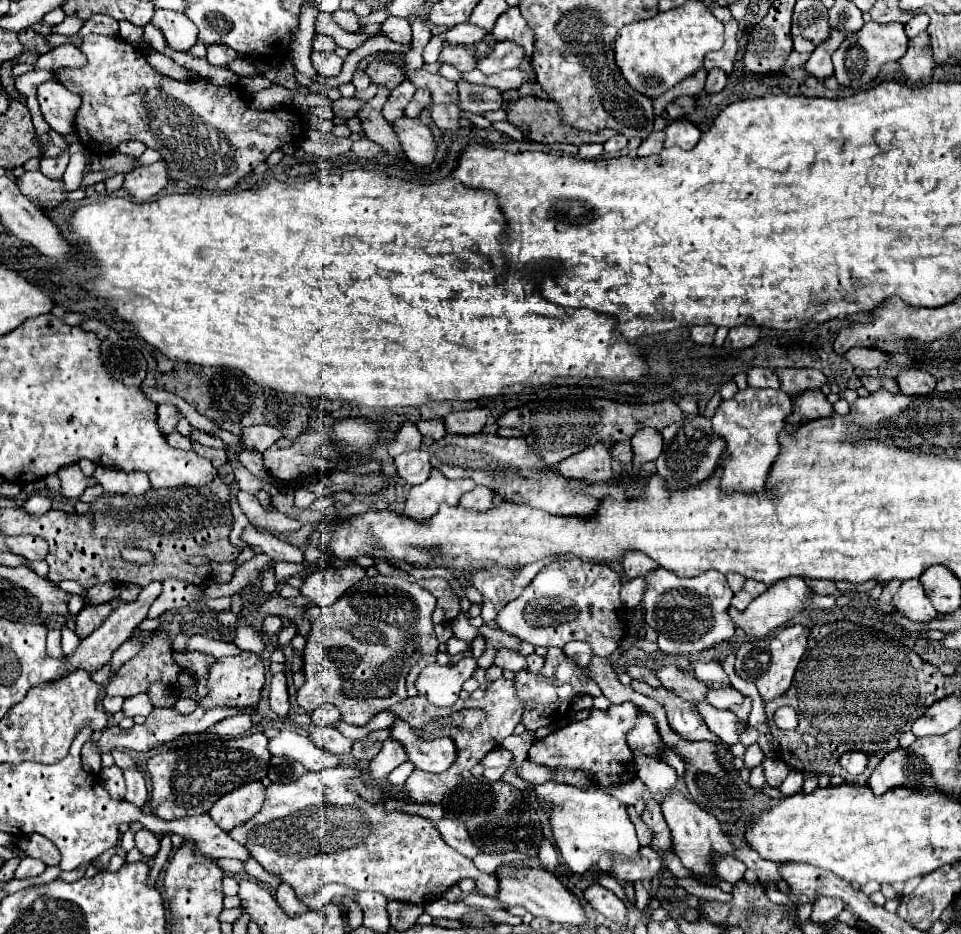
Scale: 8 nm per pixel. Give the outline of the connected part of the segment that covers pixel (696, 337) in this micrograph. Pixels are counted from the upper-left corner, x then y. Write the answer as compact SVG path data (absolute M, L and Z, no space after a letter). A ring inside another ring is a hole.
M691 327L691 339L697 343L697 345L713 345L713 335L715 335L715 327Z

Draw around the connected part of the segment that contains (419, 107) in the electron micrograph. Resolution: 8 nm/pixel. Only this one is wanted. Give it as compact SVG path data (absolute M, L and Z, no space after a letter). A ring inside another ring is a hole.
M417 89L411 103L405 107L407 117L419 117L419 113L431 105L431 93L427 89Z

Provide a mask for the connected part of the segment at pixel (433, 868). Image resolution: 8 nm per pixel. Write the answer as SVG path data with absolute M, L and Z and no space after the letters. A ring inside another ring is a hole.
M335 767L321 773L307 771L293 783L273 783L267 787L263 809L243 825L231 829L229 837L249 849L251 857L259 865L263 865L265 871L291 885L297 897L315 893L315 889L329 883L341 883L357 891L377 891L389 899L399 899L403 903L427 905L435 899L441 899L443 893L463 877L473 877L479 893L497 897L499 877L495 873L481 873L471 859L449 847L429 819L403 813L387 815L383 811L383 805L371 805L357 793L351 793L347 789L349 779L361 779L355 767Z

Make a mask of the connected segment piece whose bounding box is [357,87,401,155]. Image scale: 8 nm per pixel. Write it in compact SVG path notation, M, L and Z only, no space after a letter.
M379 87L377 95L367 101L363 105L363 109L359 111L359 119L361 119L361 127L363 127L363 135L371 141L375 141L377 145L381 145L387 153L393 153L393 155L401 155L401 147L399 147L399 141L391 129L391 125L387 123L387 119L383 117L381 109L385 105L385 101L389 99L391 95L391 89L383 89Z

